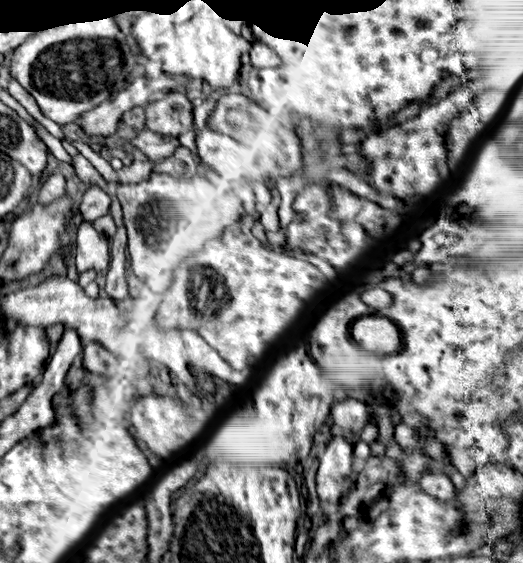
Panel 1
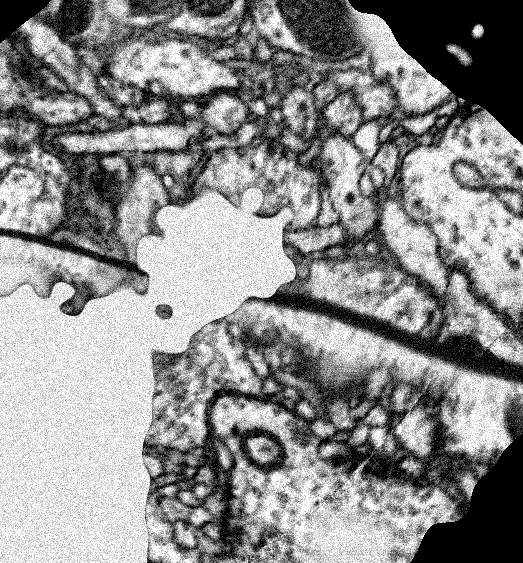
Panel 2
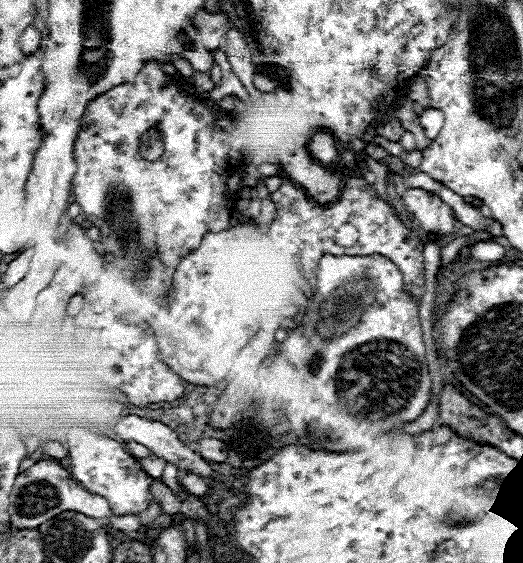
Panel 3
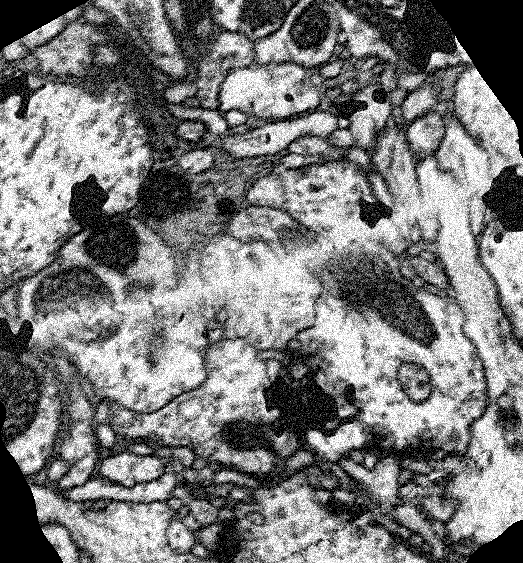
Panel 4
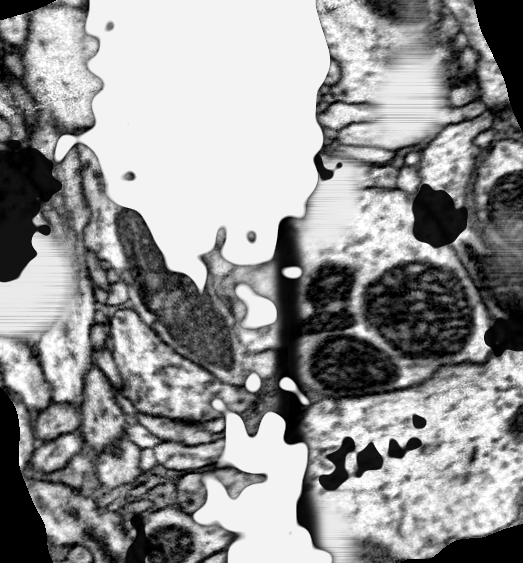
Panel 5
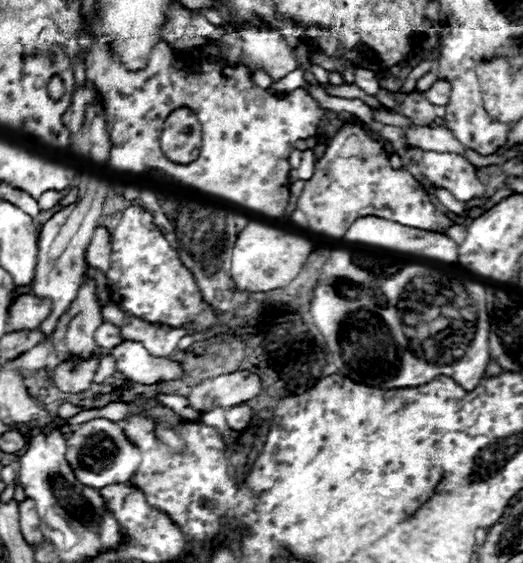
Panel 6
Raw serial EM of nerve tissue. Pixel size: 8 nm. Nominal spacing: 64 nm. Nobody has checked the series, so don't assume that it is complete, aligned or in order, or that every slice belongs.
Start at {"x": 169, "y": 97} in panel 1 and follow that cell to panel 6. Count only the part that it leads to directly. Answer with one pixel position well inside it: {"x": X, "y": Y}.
{"x": 28, "y": 312}

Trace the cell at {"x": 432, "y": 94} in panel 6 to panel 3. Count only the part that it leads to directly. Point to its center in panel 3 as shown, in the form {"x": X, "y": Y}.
{"x": 432, "y": 120}

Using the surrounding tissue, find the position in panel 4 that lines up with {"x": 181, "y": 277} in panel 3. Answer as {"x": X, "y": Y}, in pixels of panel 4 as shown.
{"x": 313, "y": 280}

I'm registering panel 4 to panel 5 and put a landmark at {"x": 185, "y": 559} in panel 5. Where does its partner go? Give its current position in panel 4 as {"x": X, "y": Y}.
{"x": 293, "y": 21}

